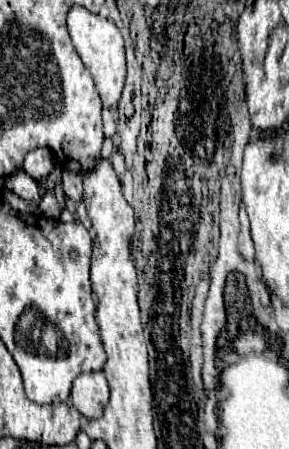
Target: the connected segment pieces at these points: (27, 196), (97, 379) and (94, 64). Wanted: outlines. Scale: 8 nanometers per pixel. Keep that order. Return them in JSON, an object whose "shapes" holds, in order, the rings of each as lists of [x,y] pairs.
{"shapes":[[[[19,170],[17,174],[13,174],[5,180],[5,190],[11,190],[13,194],[17,194],[19,198],[23,198],[27,202],[39,202],[37,182],[31,176],[27,176],[23,170]]],[[[103,372],[81,374],[73,382],[71,404],[89,420],[101,418],[109,402],[109,386]]],[[[73,6],[67,14],[67,28],[71,34],[71,40],[77,48],[77,54],[81,56],[83,64],[89,68],[95,88],[101,96],[101,102],[105,108],[111,108],[119,102],[123,82],[126,79],[127,66],[125,48],[123,48],[123,36],[119,28],[113,24],[113,20],[103,20],[97,14],[85,10],[83,6]]]]}

